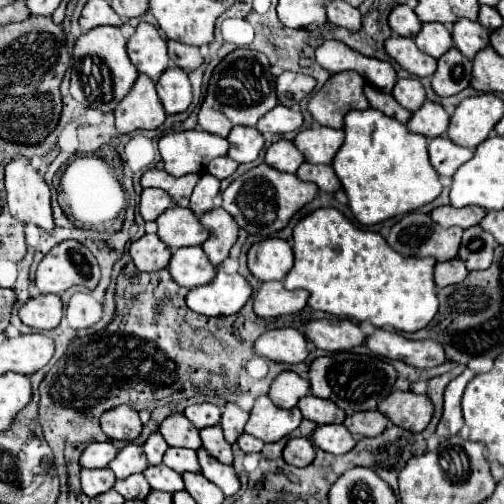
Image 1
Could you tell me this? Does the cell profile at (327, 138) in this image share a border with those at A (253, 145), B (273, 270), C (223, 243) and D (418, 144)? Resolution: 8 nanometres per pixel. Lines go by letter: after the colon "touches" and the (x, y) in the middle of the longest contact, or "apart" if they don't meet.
A: apart
B: apart
C: apart
D: touches (340, 147)

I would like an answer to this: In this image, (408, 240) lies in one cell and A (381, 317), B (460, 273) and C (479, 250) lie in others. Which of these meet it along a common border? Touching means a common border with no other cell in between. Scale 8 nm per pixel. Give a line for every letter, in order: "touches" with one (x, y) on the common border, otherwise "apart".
A: touches (406, 255)
B: touches (447, 260)
C: touches (460, 242)

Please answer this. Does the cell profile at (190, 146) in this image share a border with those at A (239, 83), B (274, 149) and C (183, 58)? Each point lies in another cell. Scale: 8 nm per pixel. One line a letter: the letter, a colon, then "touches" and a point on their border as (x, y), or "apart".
A: touches (211, 133)
B: apart
C: apart

